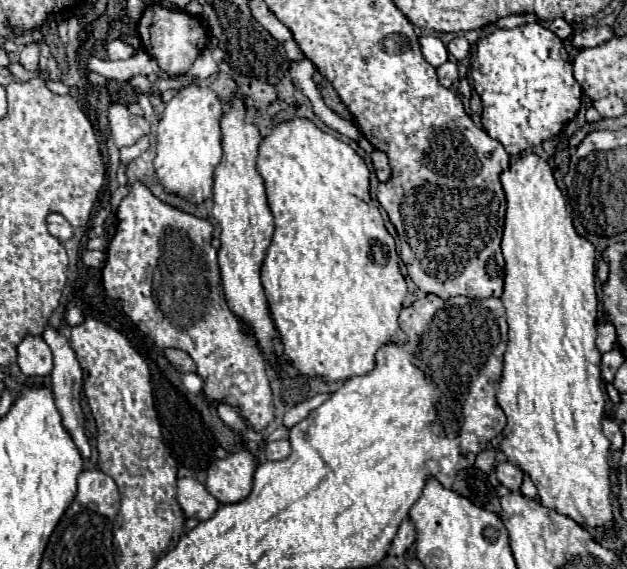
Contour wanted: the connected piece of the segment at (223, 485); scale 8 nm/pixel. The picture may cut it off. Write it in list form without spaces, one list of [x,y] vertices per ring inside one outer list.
[[[244,448],[224,460],[216,460],[208,468],[206,488],[220,504],[234,504],[250,494],[254,470],[256,460],[250,450]]]

